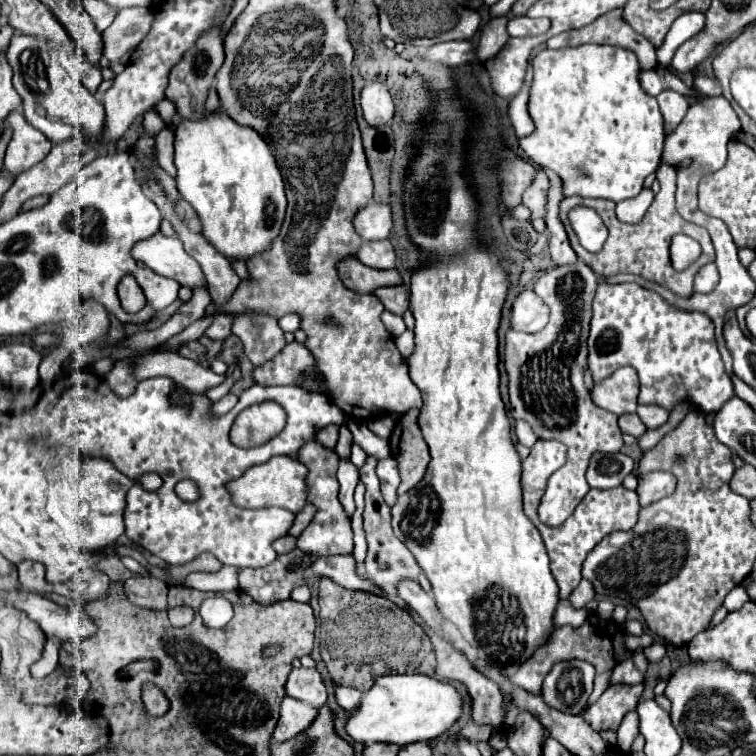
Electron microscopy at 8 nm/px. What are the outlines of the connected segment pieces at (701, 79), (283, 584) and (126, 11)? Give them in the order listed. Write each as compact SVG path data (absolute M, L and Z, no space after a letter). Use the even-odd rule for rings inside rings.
M695 72L695 88L697 88L701 94L709 96L709 98L721 96L721 84L719 84L715 78L709 78L709 76L699 74L699 72Z
M299 548L281 554L263 568L239 568L239 586L259 604L273 604L287 600L297 586L307 584L305 570L311 566L313 556Z
M123 8L119 10L113 24L103 32L103 56L111 62L117 62L125 52L135 48L141 38L151 30L155 14L151 8Z

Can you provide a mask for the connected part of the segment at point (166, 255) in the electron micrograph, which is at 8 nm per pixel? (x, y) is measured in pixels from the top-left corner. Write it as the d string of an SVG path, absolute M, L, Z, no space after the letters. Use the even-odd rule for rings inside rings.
M161 232L145 242L137 242L133 258L145 262L151 270L161 276L177 280L185 288L207 288L203 270L195 258L191 258L177 236L163 236Z

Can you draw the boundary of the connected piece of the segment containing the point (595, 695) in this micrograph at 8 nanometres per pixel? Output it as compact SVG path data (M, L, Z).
M611 670L609 672L603 672L603 674L597 674L595 676L595 688L593 688L593 692L591 692L591 696L589 696L589 702L587 702L587 708L595 702L595 700L599 700L599 696L607 690L607 686L609 686L609 678L611 678Z

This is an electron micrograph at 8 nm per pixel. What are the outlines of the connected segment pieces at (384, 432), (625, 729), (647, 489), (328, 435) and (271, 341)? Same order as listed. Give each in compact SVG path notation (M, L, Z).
M387 414L387 416L377 416L377 418L373 418L373 420L367 422L367 428L369 428L373 434L377 434L379 438L389 438L393 426L395 426L395 418L393 418L391 414Z
M627 714L625 722L621 722L619 730L617 730L617 744L615 748L621 750L623 754L631 754L631 744L635 740L635 736L639 734L637 730L637 714Z
M653 470L653 472L639 476L637 494L639 494L641 506L647 506L651 502L657 502L659 498L673 494L675 484L677 484L675 476L671 472L663 472L663 470Z
M328 425L317 432L317 442L327 448L327 450L335 450L336 442L339 437L339 426Z
M237 314L233 334L239 336L245 346L245 354L255 366L265 364L277 354L277 350L281 350L281 346L285 346L283 330L277 320L261 314Z

